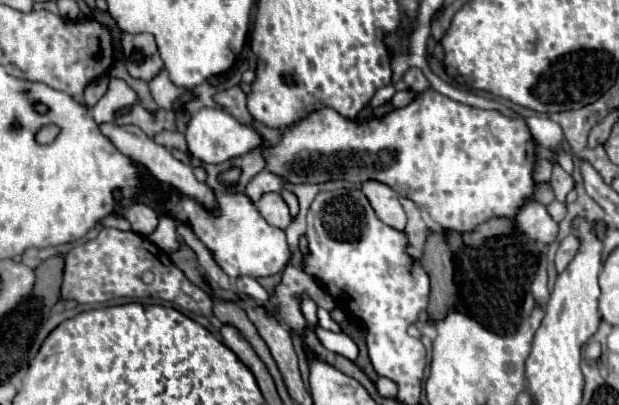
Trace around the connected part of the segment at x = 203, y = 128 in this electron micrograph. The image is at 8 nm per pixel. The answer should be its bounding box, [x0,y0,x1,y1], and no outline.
[184,107,262,165]

